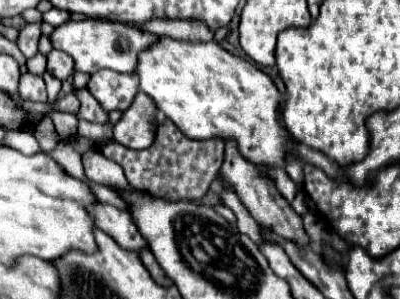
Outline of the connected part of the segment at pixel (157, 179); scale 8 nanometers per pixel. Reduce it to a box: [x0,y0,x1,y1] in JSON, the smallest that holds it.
[97,120,225,202]

